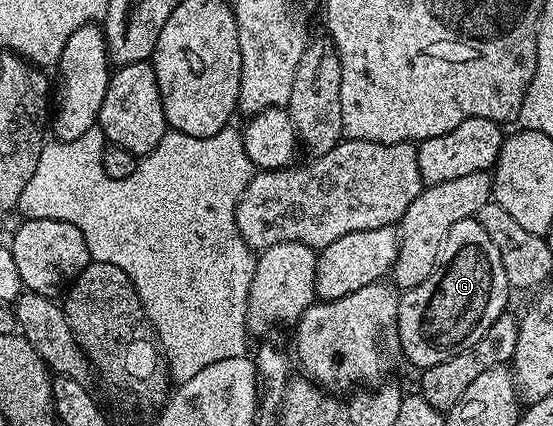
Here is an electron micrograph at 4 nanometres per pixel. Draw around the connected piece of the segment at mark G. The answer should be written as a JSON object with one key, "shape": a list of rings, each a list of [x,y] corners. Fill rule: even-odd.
{"shape":[[[468,217],[447,231],[431,275],[419,287],[400,294],[395,338],[406,359],[418,370],[435,367],[435,363],[475,347],[487,335],[491,323],[506,312],[509,293],[511,286],[507,271],[503,271],[503,259],[499,259],[499,247],[491,243],[491,235],[479,227],[477,220]]]}

